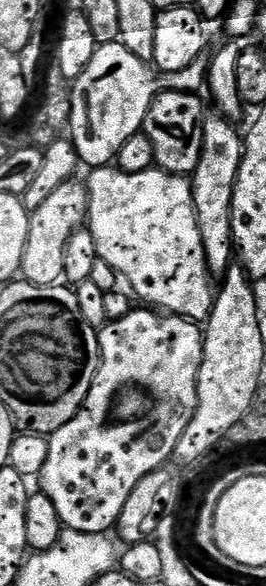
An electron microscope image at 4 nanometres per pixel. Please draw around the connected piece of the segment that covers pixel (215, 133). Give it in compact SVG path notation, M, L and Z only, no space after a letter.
M209 112L203 124L203 152L191 176L195 216L199 220L199 237L203 239L203 252L207 268L214 279L225 277L235 262L235 247L231 232L231 208L235 196L235 180L245 151L242 131L237 131L232 121L220 112Z

